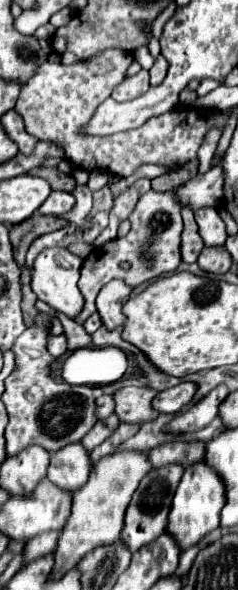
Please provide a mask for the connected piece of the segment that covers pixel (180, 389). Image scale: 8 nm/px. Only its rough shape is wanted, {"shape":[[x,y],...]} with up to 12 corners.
{"shape":[[195,383],[159,391],[153,409],[179,413],[195,395]]}

